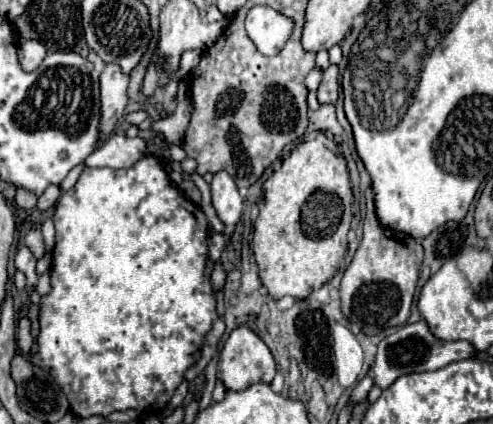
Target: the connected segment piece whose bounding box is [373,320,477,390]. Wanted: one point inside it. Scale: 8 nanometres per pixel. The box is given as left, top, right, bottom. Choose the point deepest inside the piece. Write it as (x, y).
(413, 348)

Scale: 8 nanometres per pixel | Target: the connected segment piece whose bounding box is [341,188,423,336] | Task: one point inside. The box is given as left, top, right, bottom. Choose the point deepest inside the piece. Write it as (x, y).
(377, 290)

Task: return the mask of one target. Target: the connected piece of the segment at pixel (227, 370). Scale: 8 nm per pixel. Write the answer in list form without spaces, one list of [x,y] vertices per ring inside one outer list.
[[[239,326],[231,332],[231,336],[227,338],[223,350],[221,350],[221,358],[219,358],[219,370],[217,370],[217,378],[221,380],[221,384],[227,390],[245,390],[247,386],[255,384],[255,382],[271,382],[273,376],[277,372],[277,364],[269,352],[269,348],[265,346],[265,342],[247,326]]]

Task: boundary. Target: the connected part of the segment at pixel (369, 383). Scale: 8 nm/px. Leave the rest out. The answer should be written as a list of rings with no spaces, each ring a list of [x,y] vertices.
[[[367,374],[355,388],[353,388],[353,392],[351,392],[351,400],[357,404],[359,400],[363,400],[363,398],[367,398],[367,394],[369,394],[369,390],[373,388],[373,376],[371,374]]]

